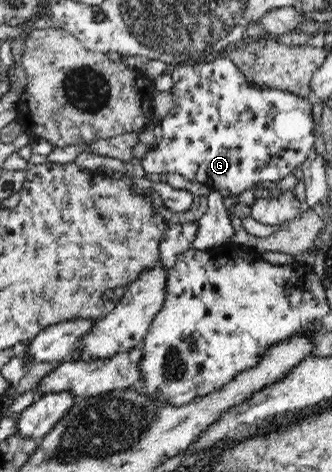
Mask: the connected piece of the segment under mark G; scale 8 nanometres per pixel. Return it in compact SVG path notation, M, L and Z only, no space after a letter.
M225 55L215 57L212 62L202 60L196 66L172 63L177 66L171 75L174 84L175 104L161 120L163 137L154 147L138 156L140 165L146 173L179 173L187 180L215 187L221 191L250 193L255 185L265 182L279 182L299 167L314 150L315 120L312 105L316 99L301 97L279 89L260 89L254 87L243 73Z

